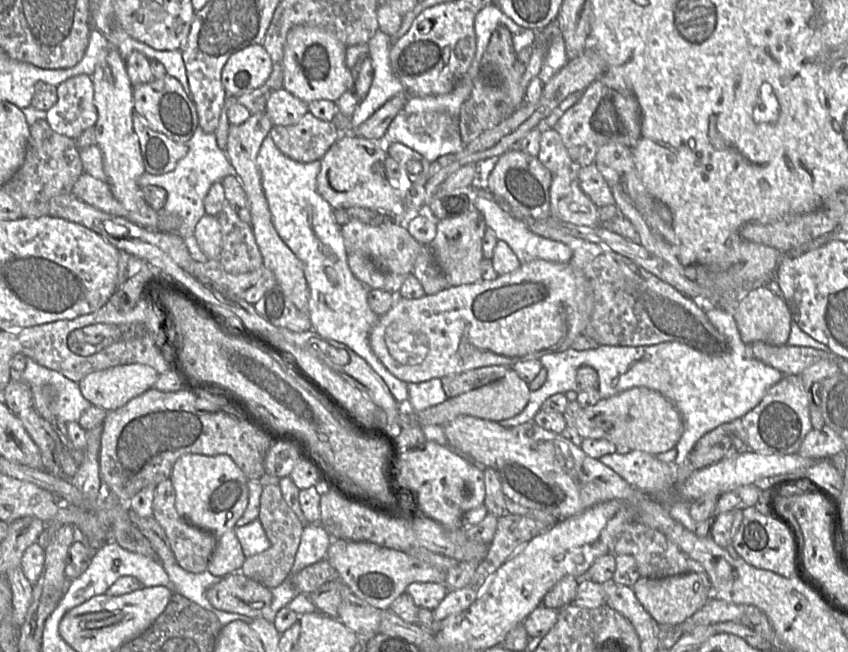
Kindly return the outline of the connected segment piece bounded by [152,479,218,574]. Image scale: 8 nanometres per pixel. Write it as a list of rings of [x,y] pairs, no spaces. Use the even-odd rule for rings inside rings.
[[[169,479],[161,481],[155,487],[152,502],[152,517],[166,534],[175,563],[189,573],[196,574],[206,571],[218,538],[206,530],[194,527],[177,513],[175,509],[175,491]]]

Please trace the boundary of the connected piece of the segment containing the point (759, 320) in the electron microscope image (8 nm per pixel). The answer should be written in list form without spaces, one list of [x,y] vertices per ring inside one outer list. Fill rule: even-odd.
[[[767,286],[751,290],[736,305],[733,316],[742,341],[746,345],[764,342],[773,346],[788,345],[792,314],[784,299],[771,292]]]

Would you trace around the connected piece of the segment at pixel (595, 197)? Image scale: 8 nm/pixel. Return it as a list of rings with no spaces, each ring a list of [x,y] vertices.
[[[595,164],[576,171],[580,188],[598,208],[615,205],[611,189]]]

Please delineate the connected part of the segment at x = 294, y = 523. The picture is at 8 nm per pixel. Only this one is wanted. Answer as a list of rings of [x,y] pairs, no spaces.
[[[278,484],[263,486],[257,519],[261,522],[270,546],[262,553],[245,558],[239,572],[246,578],[272,589],[279,586],[290,573],[299,547],[303,524],[288,507]]]

